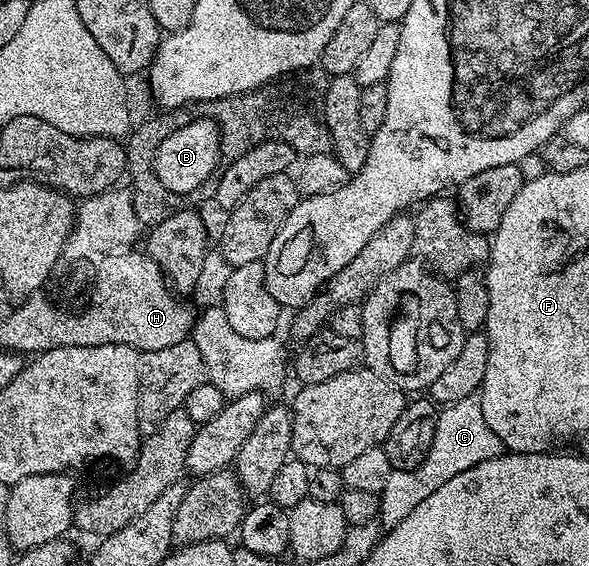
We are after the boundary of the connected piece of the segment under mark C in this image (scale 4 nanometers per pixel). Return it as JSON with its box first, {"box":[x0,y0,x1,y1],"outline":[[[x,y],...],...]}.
{"box":[378,394,504,531],"outline":[[[478,394],[465,396],[465,400],[448,402],[439,410],[437,432],[433,432],[433,444],[429,444],[429,452],[425,452],[425,460],[412,470],[392,470],[385,488],[379,493],[378,523],[384,531],[397,528],[417,504],[422,504],[428,496],[433,496],[437,488],[441,488],[453,476],[473,468],[485,460],[493,460],[504,453],[503,441],[485,424],[485,416],[481,412],[481,400]]]}

